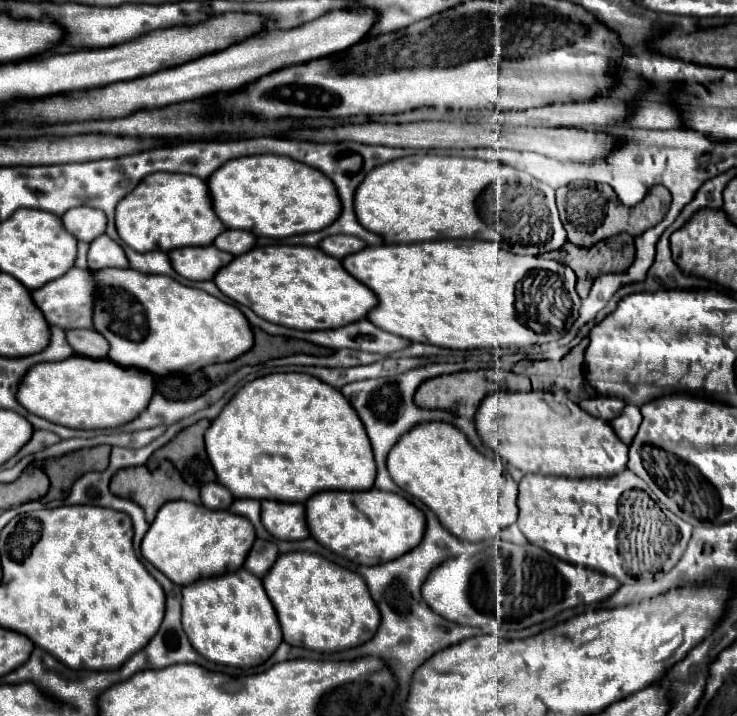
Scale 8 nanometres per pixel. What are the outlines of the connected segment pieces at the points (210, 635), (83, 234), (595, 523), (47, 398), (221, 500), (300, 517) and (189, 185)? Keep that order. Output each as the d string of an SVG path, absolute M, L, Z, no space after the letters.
M245 567L183 587L183 629L203 657L231 667L259 665L267 661L283 641L275 607L261 579Z
M73 207L61 217L61 221L63 221L63 227L77 241L85 241L85 243L91 243L93 239L103 235L105 223L107 223L103 211L93 207Z
M633 471L585 479L525 473L519 483L517 527L529 543L543 547L567 563L611 575L621 585L635 585L639 575L627 571L627 559L619 551L619 499L631 487L643 487L643 481Z
M67 357L31 367L17 387L17 401L33 415L71 429L111 429L129 423L147 407L153 395L153 377L147 371L119 367L109 359Z
M219 481L213 483L205 483L201 487L201 503L209 509L229 509L229 505L235 501L235 497L231 495L231 491L221 485Z
M265 499L261 503L261 519L265 529L277 539L305 539L309 537L303 503L281 503Z
M151 173L129 195L125 195L117 209L115 221L119 237L135 251L171 251L179 247L203 247L215 241L215 235L225 231L223 221L215 215L203 179L179 173Z

